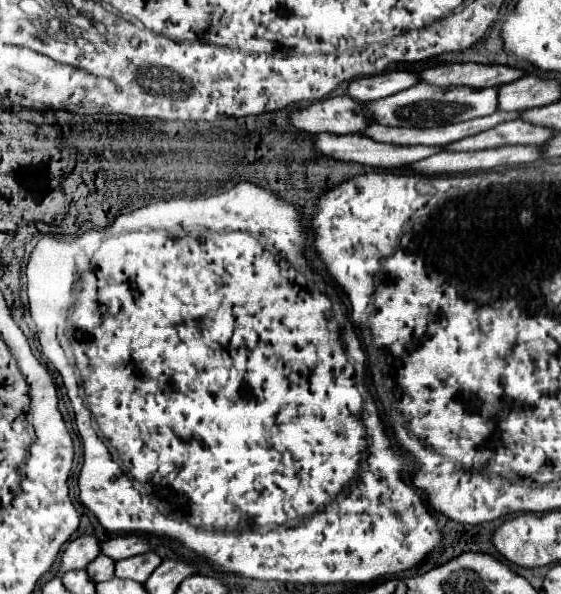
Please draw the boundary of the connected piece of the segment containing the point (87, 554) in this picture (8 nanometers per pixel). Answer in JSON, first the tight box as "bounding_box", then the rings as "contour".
{"bounding_box":[57,536,99,576],"contour":[[[79,536],[75,538],[65,554],[63,554],[63,564],[61,564],[61,570],[57,576],[65,574],[67,570],[77,570],[77,568],[87,568],[89,562],[99,556],[99,540],[95,536]]]}

